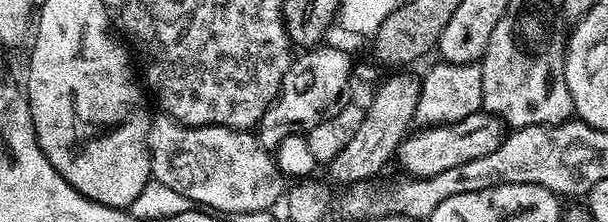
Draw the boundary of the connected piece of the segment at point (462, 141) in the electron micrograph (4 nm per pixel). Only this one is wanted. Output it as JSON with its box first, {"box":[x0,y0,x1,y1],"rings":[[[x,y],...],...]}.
{"box":[395,112,507,179],"rings":[[[484,112],[472,114],[449,126],[430,126],[418,131],[418,134],[410,133],[402,140],[395,155],[396,164],[398,162],[406,170],[410,179],[435,176],[439,172],[447,172],[447,168],[467,164],[467,160],[479,160],[479,156],[495,152],[507,133],[500,118]]]}

